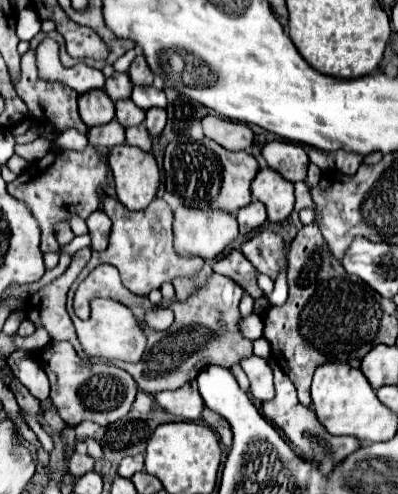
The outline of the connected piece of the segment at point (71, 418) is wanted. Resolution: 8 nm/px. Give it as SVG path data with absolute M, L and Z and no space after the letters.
M51 341L47 347L43 347L39 353L35 353L35 359L43 367L43 371L49 377L51 383L51 401L63 421L67 425L79 425L81 421L95 421L99 425L111 425L117 419L125 417L131 409L131 403L135 401L137 385L133 377L127 375L127 371L109 365L109 363L89 363L83 361L71 343L67 341Z

